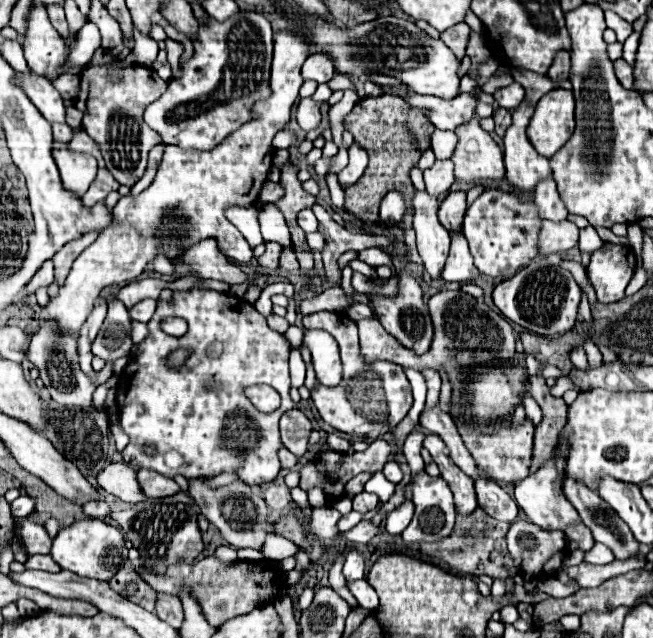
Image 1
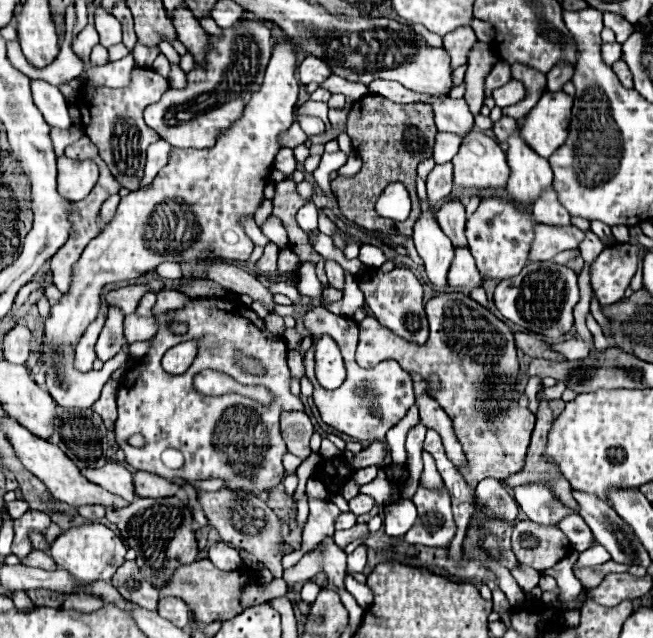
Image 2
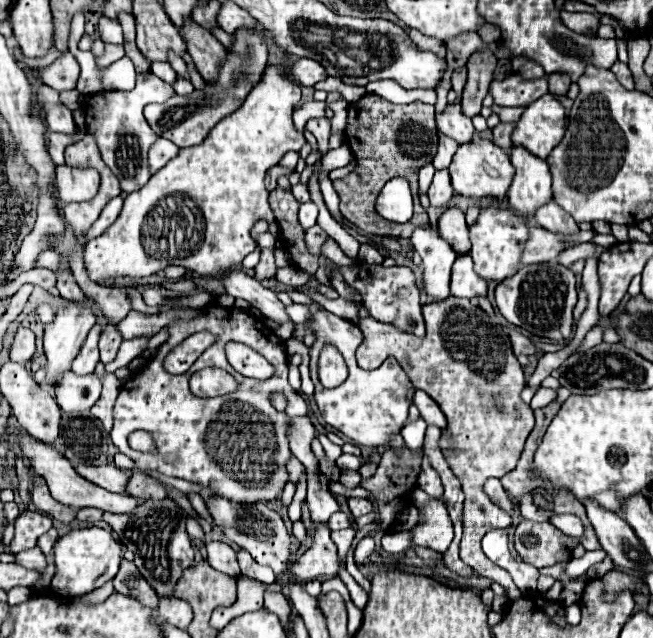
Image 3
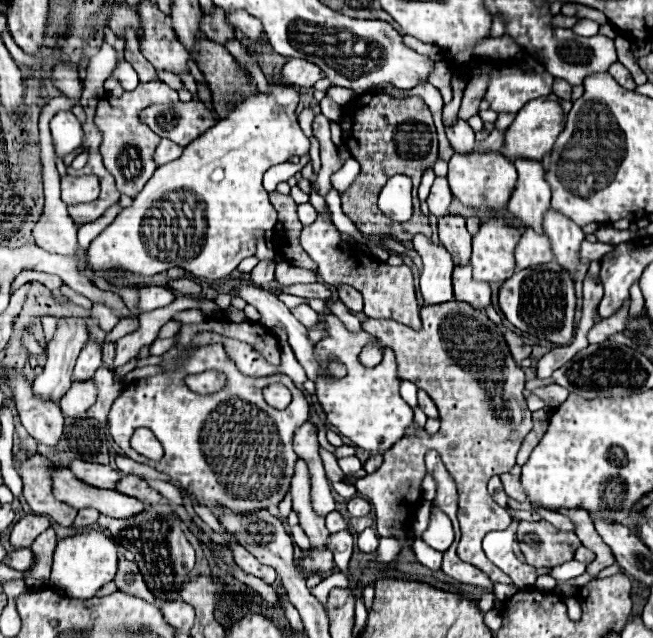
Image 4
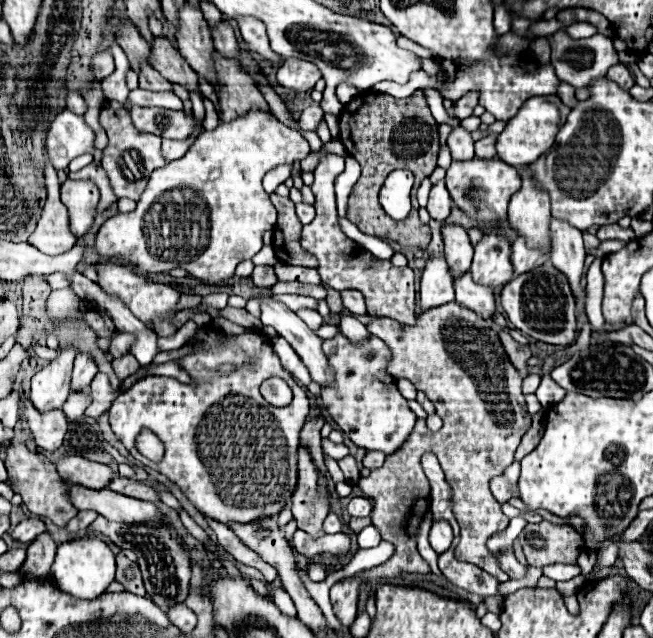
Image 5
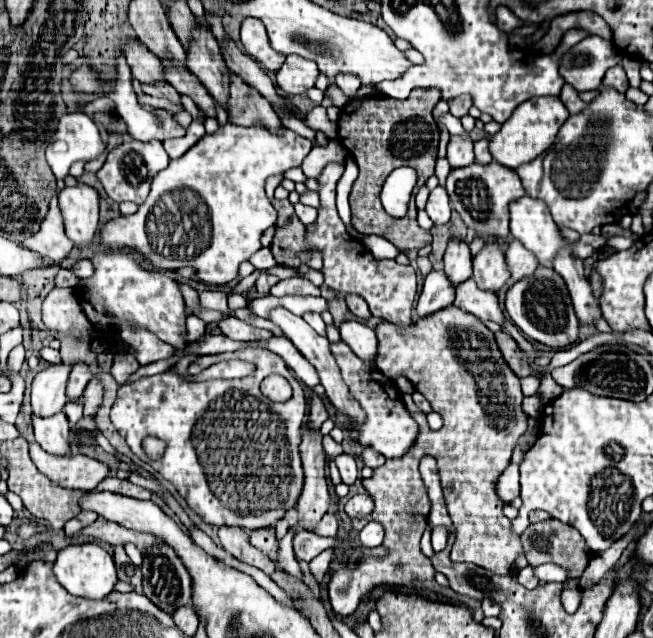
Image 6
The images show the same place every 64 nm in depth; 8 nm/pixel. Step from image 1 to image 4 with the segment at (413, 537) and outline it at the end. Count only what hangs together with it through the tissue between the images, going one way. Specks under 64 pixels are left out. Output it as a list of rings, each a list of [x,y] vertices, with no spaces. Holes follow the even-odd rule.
[[[432,506],[430,510],[430,524],[428,528],[420,534],[420,538],[434,550],[444,552],[450,548],[452,540],[454,540],[454,530],[452,530],[452,522],[450,518],[436,506]]]

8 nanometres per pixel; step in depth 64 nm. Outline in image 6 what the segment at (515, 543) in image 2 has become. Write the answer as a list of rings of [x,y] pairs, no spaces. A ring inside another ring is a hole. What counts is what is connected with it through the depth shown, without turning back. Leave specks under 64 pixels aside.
[[[552,518],[538,522],[538,524],[530,524],[520,538],[522,538],[524,554],[526,554],[530,566],[540,566],[540,564],[552,562],[552,564],[558,564],[558,566],[564,566],[566,570],[570,570],[572,578],[578,578],[590,560],[590,550],[586,546],[584,538],[580,536],[580,532],[572,526],[556,522]]]

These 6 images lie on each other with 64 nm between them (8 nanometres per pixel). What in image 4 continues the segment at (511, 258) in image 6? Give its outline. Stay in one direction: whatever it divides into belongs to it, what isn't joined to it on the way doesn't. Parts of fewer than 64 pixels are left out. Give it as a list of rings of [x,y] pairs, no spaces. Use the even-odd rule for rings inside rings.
[[[526,230],[520,238],[520,244],[516,248],[516,266],[518,270],[524,270],[528,266],[538,266],[552,262],[552,244],[546,234],[536,234],[534,230]]]

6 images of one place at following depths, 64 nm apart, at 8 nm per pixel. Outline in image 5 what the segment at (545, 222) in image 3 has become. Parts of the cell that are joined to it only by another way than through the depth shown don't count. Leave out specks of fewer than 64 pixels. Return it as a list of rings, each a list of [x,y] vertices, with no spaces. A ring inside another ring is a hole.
[[[550,218],[550,242],[552,242],[550,248],[552,264],[568,276],[576,300],[584,300],[586,290],[580,288],[580,276],[582,276],[584,256],[586,256],[582,232],[564,220]]]

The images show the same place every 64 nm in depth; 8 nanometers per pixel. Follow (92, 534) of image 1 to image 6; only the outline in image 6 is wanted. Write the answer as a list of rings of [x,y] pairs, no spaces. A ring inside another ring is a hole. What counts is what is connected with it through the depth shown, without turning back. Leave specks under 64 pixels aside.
[[[70,544],[58,550],[58,558],[54,562],[54,576],[70,594],[88,600],[100,600],[108,596],[118,582],[114,560],[100,544]]]

